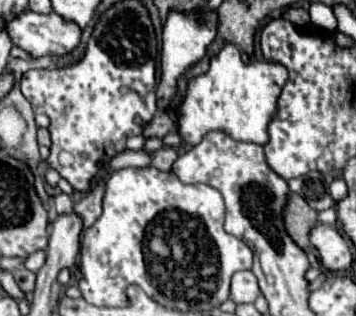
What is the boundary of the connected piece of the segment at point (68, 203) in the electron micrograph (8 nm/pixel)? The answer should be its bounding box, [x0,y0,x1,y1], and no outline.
[54,194,72,216]

